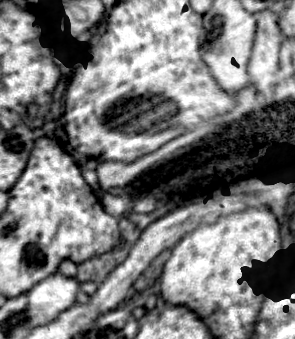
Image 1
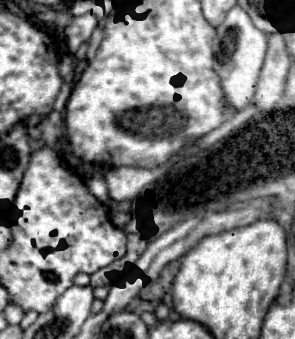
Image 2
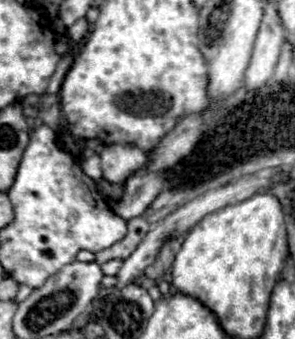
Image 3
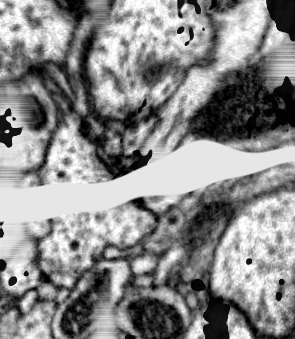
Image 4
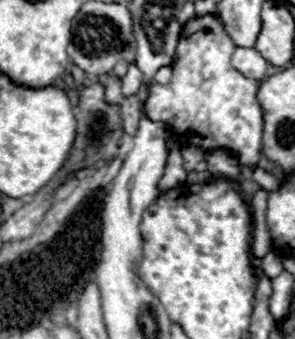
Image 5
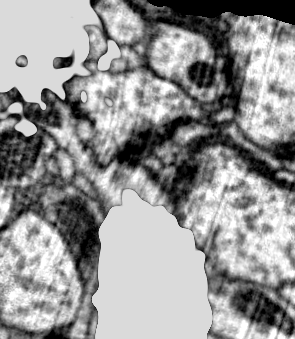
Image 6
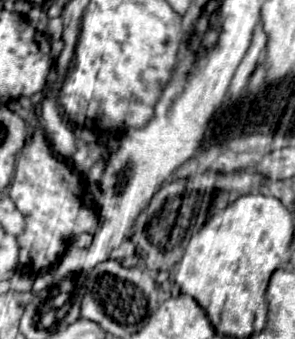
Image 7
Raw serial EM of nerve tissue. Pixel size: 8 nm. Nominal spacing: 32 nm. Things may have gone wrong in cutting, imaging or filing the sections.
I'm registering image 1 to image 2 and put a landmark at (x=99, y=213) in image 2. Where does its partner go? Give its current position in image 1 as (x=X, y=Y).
(x=89, y=197)

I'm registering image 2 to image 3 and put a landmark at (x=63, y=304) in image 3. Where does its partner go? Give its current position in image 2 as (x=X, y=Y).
(x=63, y=326)

